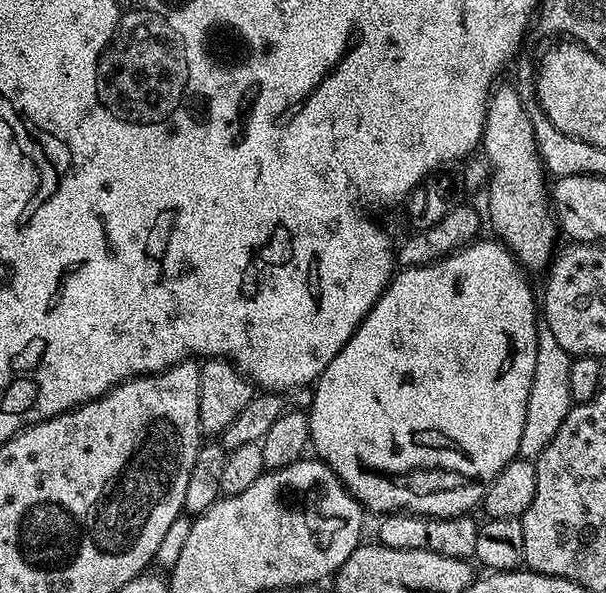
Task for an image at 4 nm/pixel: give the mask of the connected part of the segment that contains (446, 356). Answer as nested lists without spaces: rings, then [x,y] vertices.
[[[475,239],[475,240],[473,240],[473,241],[471,241],[471,242],[470,242],[470,244],[469,244],[469,245],[465,245],[465,247],[463,247],[463,249],[457,249],[457,251],[455,251],[455,253],[450,253],[450,254],[448,254],[448,255],[447,255],[447,257],[441,257],[441,258],[440,258],[440,260],[439,260],[439,261],[434,261],[434,262],[432,262],[432,263],[431,263],[431,265],[425,265],[425,266],[424,266],[424,267],[412,267],[412,268],[411,268],[411,269],[402,269],[402,270],[401,270],[401,271],[398,271],[398,272],[395,272],[395,274],[394,274],[394,276],[393,276],[393,277],[391,277],[391,278],[390,278],[390,280],[389,280],[389,282],[388,282],[388,284],[387,284],[387,287],[386,287],[386,290],[385,290],[385,291],[384,291],[384,292],[382,292],[382,294],[381,294],[381,295],[380,295],[380,299],[379,299],[379,300],[378,300],[378,301],[377,301],[377,302],[376,302],[376,303],[375,303],[375,304],[374,304],[374,306],[373,306],[373,307],[372,307],[372,311],[368,311],[368,315],[367,315],[367,316],[366,316],[366,317],[365,317],[365,318],[364,318],[364,320],[363,320],[363,321],[362,321],[362,323],[361,323],[361,325],[359,325],[359,326],[358,326],[358,329],[357,329],[357,331],[355,331],[355,332],[354,332],[354,333],[353,333],[353,335],[352,335],[352,336],[351,336],[351,337],[350,337],[350,338],[349,338],[349,339],[348,339],[348,343],[344,343],[344,347],[343,347],[343,348],[342,348],[342,349],[341,349],[341,350],[340,350],[340,352],[338,352],[338,354],[337,354],[337,355],[336,355],[336,359],[332,359],[332,363],[328,363],[328,367],[324,367],[324,371],[323,371],[323,372],[322,372],[322,374],[321,374],[321,375],[319,375],[319,376],[318,376],[318,380],[317,380],[317,382],[316,382],[316,384],[315,384],[315,385],[314,385],[314,398],[313,398],[313,399],[312,399],[312,407],[311,407],[311,408],[310,408],[310,410],[308,410],[308,416],[309,416],[309,419],[310,419],[310,445],[311,445],[311,446],[312,446],[312,449],[315,449],[315,451],[316,451],[316,452],[318,452],[318,453],[315,453],[315,454],[316,454],[316,457],[317,457],[317,460],[320,460],[320,461],[322,461],[322,462],[324,462],[324,463],[325,463],[325,465],[326,465],[326,466],[328,466],[328,467],[329,467],[329,468],[330,468],[330,470],[332,470],[332,472],[333,472],[333,473],[335,473],[335,475],[337,475],[337,477],[339,477],[339,478],[340,478],[340,479],[341,479],[341,481],[342,481],[342,486],[344,486],[344,488],[346,488],[346,490],[347,490],[347,491],[348,491],[348,492],[350,492],[350,493],[351,493],[351,495],[353,495],[353,496],[354,496],[354,497],[355,497],[355,498],[356,498],[356,500],[357,500],[357,501],[360,501],[360,502],[362,502],[362,504],[363,504],[363,506],[365,506],[365,508],[366,508],[366,509],[367,509],[367,510],[369,510],[369,512],[370,512],[370,509],[371,509],[371,511],[372,511],[372,512],[374,512],[374,513],[378,513],[378,514],[377,514],[377,515],[389,515],[389,514],[392,514],[392,513],[400,513],[400,512],[404,512],[404,513],[417,513],[417,514],[418,514],[418,516],[420,516],[420,517],[461,517],[461,516],[463,516],[463,515],[466,515],[466,514],[469,514],[469,513],[470,513],[470,512],[471,512],[471,510],[470,510],[470,508],[472,508],[472,507],[473,507],[473,505],[474,505],[474,508],[475,508],[475,506],[477,506],[477,505],[478,505],[478,504],[479,504],[479,502],[481,502],[481,499],[482,499],[482,496],[484,496],[484,494],[486,494],[486,486],[487,486],[487,485],[489,485],[489,484],[490,484],[490,481],[491,481],[491,480],[492,480],[492,478],[494,478],[494,476],[496,476],[496,474],[498,474],[498,472],[499,472],[499,471],[501,471],[501,470],[502,470],[502,468],[504,468],[504,466],[505,466],[505,465],[507,465],[507,463],[508,463],[508,462],[509,462],[509,461],[512,461],[512,460],[515,460],[515,458],[517,458],[517,457],[518,457],[518,448],[519,448],[519,447],[520,447],[520,435],[521,435],[521,434],[522,434],[522,432],[523,432],[523,431],[524,431],[524,415],[525,415],[525,414],[526,414],[526,412],[527,412],[527,411],[528,411],[528,395],[529,395],[529,394],[530,394],[530,392],[531,392],[531,391],[532,391],[532,375],[533,375],[533,374],[534,374],[534,372],[535,372],[535,371],[536,371],[536,339],[537,339],[537,338],[538,338],[538,331],[539,331],[539,328],[540,328],[540,309],[539,309],[539,306],[538,306],[538,305],[537,305],[537,304],[536,304],[536,297],[535,297],[535,301],[534,301],[534,293],[533,293],[533,291],[532,291],[532,290],[530,290],[530,285],[529,285],[529,283],[528,283],[528,282],[526,282],[526,280],[528,280],[528,277],[527,277],[527,274],[526,274],[526,273],[525,273],[525,272],[524,272],[524,270],[523,270],[523,268],[522,268],[522,266],[521,266],[521,265],[519,265],[519,263],[518,263],[518,260],[516,260],[516,258],[515,258],[515,257],[514,257],[514,254],[513,254],[513,253],[511,253],[511,252],[510,252],[510,250],[509,250],[509,249],[507,249],[507,248],[506,248],[506,246],[505,246],[505,245],[503,245],[503,244],[502,244],[502,242],[501,242],[501,241],[499,241],[499,240],[497,240],[497,239],[489,239],[489,240],[490,240],[490,241],[482,241],[482,240],[483,240],[483,239]]]

